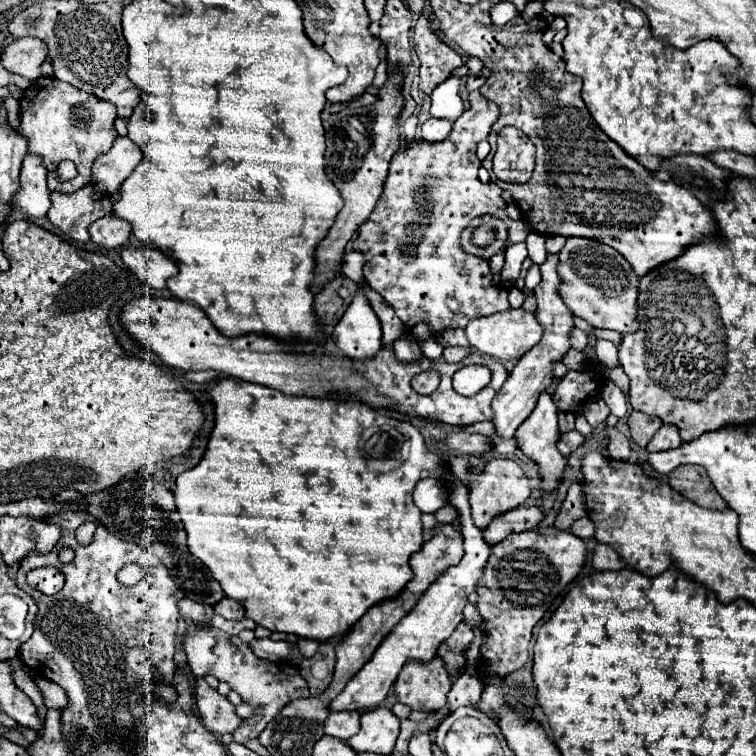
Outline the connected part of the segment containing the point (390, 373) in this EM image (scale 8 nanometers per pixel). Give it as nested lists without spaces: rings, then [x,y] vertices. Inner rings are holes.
[[[137,299],[123,307],[121,313],[123,327],[137,339],[149,345],[163,363],[167,363],[173,369],[181,371],[203,371],[213,369],[221,371],[227,377],[237,377],[241,381],[273,387],[287,395],[305,395],[305,397],[329,397],[335,395],[339,399],[359,399],[361,403],[373,407],[373,409],[391,409],[409,417],[419,419],[433,419],[441,421],[453,427],[465,427],[473,425],[477,421],[491,421],[491,401],[495,393],[501,389],[501,385],[507,379],[507,369],[493,357],[485,357],[479,353],[471,353],[465,361],[451,365],[443,357],[437,361],[431,361],[427,357],[421,357],[413,363],[401,363],[397,361],[393,353],[393,345],[383,345],[377,351],[377,357],[371,357],[369,361],[353,361],[353,359],[341,359],[327,349],[323,351],[317,343],[285,343],[269,335],[259,333],[247,333],[239,337],[225,337],[219,333],[219,329],[213,325],[213,321],[195,305],[175,301],[175,299]],[[465,365],[485,365],[491,369],[493,379],[491,383],[479,391],[475,397],[463,397],[455,393],[451,385],[451,377],[455,371],[459,371]],[[427,369],[433,369],[441,373],[441,385],[431,395],[419,395],[411,387],[411,379]]]

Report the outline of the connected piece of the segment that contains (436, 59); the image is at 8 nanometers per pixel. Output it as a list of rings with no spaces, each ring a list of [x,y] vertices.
[[[419,19],[413,27],[413,45],[415,53],[419,57],[419,89],[425,95],[431,95],[431,91],[443,83],[455,67],[463,65],[463,59],[457,51],[453,51],[449,45],[445,45],[435,31],[431,29],[431,23],[427,19]]]

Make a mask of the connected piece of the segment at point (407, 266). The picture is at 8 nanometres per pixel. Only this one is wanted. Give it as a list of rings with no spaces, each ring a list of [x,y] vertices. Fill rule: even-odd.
[[[473,91],[469,95],[469,103],[471,103],[469,111],[465,111],[455,121],[453,131],[445,141],[437,141],[437,143],[417,141],[411,147],[393,155],[389,175],[383,185],[381,201],[377,201],[377,209],[373,209],[373,213],[369,215],[369,221],[365,221],[361,229],[357,229],[357,235],[353,241],[353,249],[365,255],[365,267],[363,267],[365,283],[395,309],[397,317],[407,325],[409,335],[417,341],[429,337],[431,333],[465,327],[473,317],[487,317],[489,313],[499,313],[509,309],[507,289],[499,289],[497,285],[491,285],[493,275],[491,275],[489,263],[461,249],[459,235],[473,217],[493,215],[503,219],[509,227],[507,246],[524,242],[529,235],[529,227],[525,225],[525,221],[511,221],[507,217],[505,213],[507,203],[501,197],[503,191],[493,183],[483,185],[477,177],[481,161],[477,159],[475,149],[481,139],[489,137],[491,127],[499,117],[499,109],[497,105],[487,101],[479,91]],[[421,195],[425,195],[423,203],[417,201],[417,197]]]

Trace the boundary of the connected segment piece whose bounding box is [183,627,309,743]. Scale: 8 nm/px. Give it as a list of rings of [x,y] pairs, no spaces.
[[[189,627],[183,635],[183,649],[187,653],[187,665],[191,669],[191,673],[195,677],[205,677],[205,675],[215,675],[219,681],[225,681],[233,691],[237,691],[243,699],[243,703],[259,709],[259,715],[253,717],[253,719],[245,719],[239,729],[233,733],[233,739],[237,743],[245,743],[247,739],[255,739],[259,737],[259,733],[265,729],[265,725],[291,701],[295,699],[303,699],[303,697],[309,697],[309,691],[307,691],[307,683],[303,681],[303,678],[299,674],[298,668],[291,667],[291,679],[279,679],[281,677],[281,671],[277,671],[277,668],[281,666],[275,662],[275,665],[271,665],[269,661],[261,661],[253,655],[253,651],[243,645],[239,639],[235,641],[237,637],[231,637],[215,627],[209,627],[209,629],[203,629],[203,627]]]

